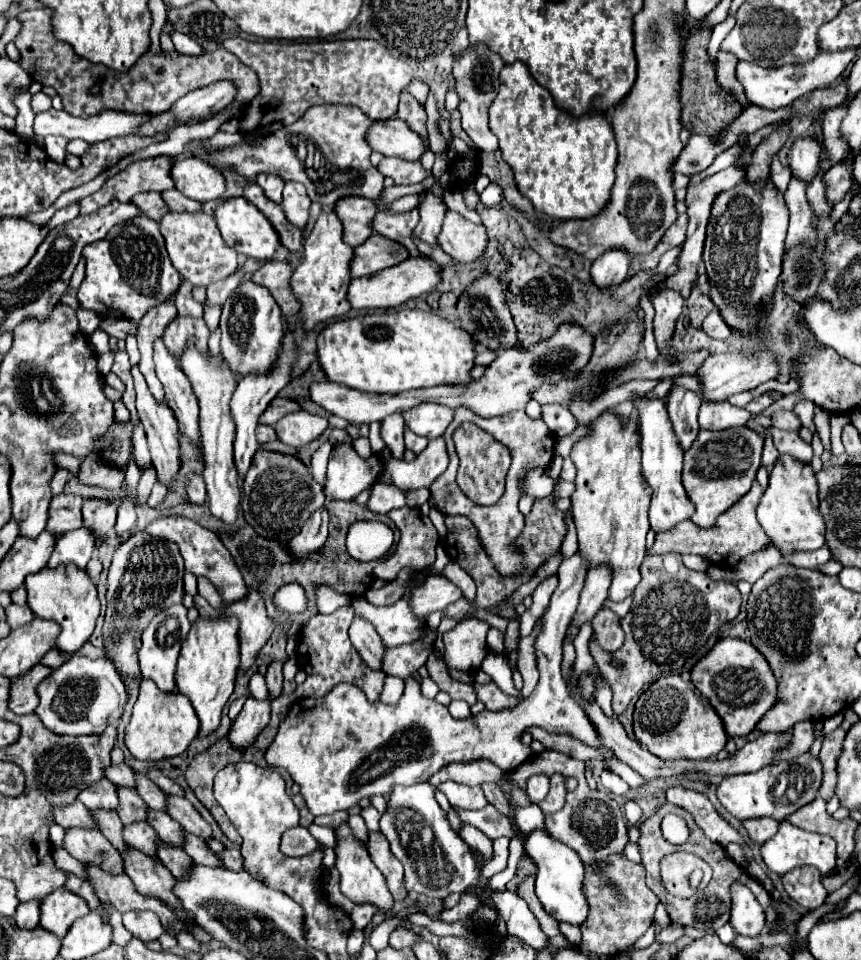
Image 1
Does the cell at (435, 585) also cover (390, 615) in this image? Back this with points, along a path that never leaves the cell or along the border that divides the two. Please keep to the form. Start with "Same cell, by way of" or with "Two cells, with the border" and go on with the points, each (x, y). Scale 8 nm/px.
Two cells, with the border (414, 587), (413, 591), (411, 591), (411, 598), (409, 599), (410, 608), (412, 609), (414, 618), (416, 618), (416, 620), (426, 623)

